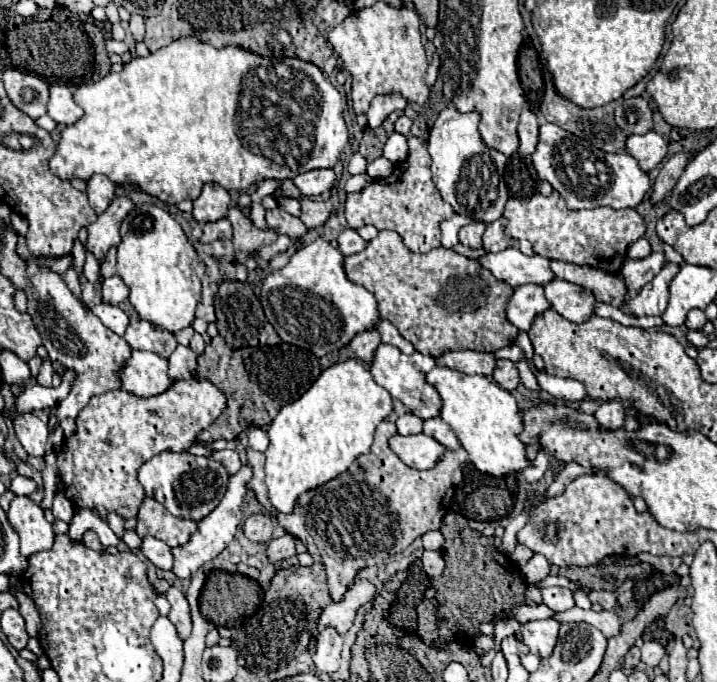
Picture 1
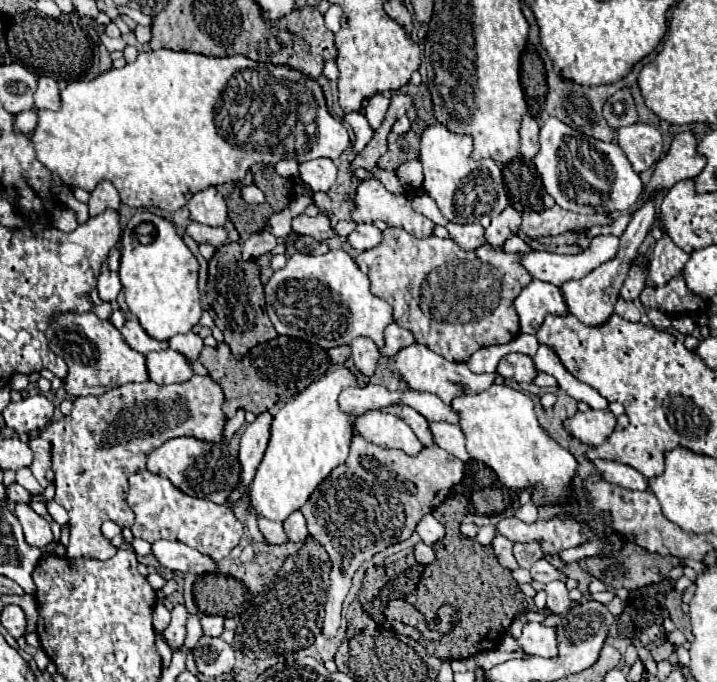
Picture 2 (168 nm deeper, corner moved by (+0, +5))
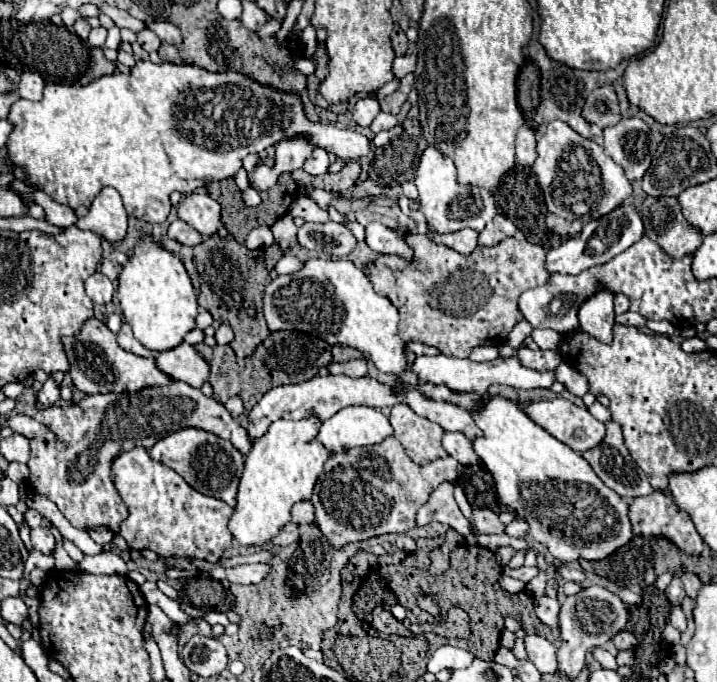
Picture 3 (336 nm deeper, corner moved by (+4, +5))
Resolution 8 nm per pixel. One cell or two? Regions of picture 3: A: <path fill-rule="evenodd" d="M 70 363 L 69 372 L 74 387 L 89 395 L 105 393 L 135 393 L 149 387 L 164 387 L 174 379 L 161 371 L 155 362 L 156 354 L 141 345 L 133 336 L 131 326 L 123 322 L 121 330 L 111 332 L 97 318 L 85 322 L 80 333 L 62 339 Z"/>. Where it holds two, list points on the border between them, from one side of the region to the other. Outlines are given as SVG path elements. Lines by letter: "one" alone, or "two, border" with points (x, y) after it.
A: two, border (116, 333), (117, 343), (122, 348), (134, 354), (146, 357), (151, 356), (153, 358)

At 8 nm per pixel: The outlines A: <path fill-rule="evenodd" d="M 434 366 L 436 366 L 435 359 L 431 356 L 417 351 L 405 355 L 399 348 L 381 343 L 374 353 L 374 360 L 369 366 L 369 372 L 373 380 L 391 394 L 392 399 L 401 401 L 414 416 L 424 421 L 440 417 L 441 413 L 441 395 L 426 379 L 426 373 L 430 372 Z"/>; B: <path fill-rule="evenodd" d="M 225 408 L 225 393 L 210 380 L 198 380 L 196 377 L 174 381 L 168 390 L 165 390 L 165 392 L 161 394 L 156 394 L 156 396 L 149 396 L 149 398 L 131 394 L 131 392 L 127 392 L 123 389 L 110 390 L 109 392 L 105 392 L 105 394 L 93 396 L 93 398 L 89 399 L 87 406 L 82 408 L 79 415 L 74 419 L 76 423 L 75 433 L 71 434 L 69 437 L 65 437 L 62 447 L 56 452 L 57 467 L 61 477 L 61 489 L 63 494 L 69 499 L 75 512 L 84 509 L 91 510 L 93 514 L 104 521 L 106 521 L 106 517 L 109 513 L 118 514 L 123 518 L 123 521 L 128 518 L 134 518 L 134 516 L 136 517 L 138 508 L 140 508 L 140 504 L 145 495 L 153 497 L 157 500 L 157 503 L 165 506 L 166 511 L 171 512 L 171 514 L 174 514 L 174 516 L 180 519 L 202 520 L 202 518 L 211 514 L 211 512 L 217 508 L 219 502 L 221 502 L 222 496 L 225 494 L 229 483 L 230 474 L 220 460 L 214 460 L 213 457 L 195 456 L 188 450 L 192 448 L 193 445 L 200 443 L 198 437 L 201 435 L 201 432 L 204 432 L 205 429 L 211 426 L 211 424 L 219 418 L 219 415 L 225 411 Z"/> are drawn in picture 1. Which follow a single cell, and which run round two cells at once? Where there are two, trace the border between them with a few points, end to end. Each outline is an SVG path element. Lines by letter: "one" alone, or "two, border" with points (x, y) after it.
A: one
B: two, border (187, 451), (165, 449), (151, 459), (148, 459), (138, 469), (137, 479), (145, 494)

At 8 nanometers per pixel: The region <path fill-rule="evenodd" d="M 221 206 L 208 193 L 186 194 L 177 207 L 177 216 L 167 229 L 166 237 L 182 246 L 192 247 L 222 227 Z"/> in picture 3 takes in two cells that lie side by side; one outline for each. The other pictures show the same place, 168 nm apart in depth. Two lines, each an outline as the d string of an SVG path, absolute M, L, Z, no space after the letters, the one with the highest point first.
M208 193L186 194L177 207L177 216L187 225L201 233L211 236L222 227L221 206Z
M177 218L170 224L166 232L166 237L177 241L182 246L188 245L188 247L193 248L194 245L201 243L205 238L201 233L193 229L193 227L187 225L185 221L182 221L182 219Z

